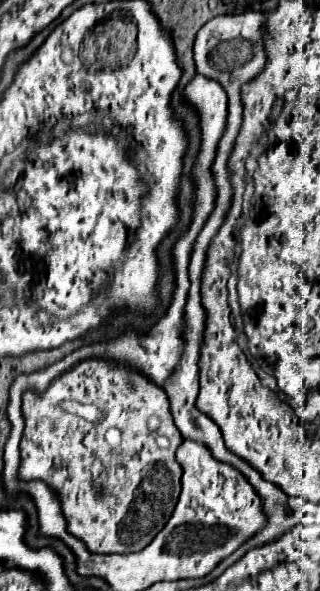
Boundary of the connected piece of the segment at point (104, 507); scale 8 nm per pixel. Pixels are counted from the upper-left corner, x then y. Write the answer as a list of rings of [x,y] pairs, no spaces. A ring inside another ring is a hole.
[[[86,358],[66,370],[60,378],[56,378],[42,394],[30,390],[24,392],[22,416],[26,418],[20,440],[18,480],[42,480],[58,494],[62,504],[62,516],[66,520],[66,530],[82,540],[88,552],[128,554],[146,548],[172,516],[182,488],[182,466],[174,458],[178,446],[182,444],[182,436],[172,424],[164,390],[136,368],[106,358]],[[66,400],[98,408],[100,422],[96,424],[96,420],[90,422],[86,418],[66,412],[60,404]],[[150,416],[160,418],[160,428],[156,432],[148,432],[146,422]],[[108,428],[118,428],[122,432],[122,442],[118,448],[108,446],[104,438]]]

